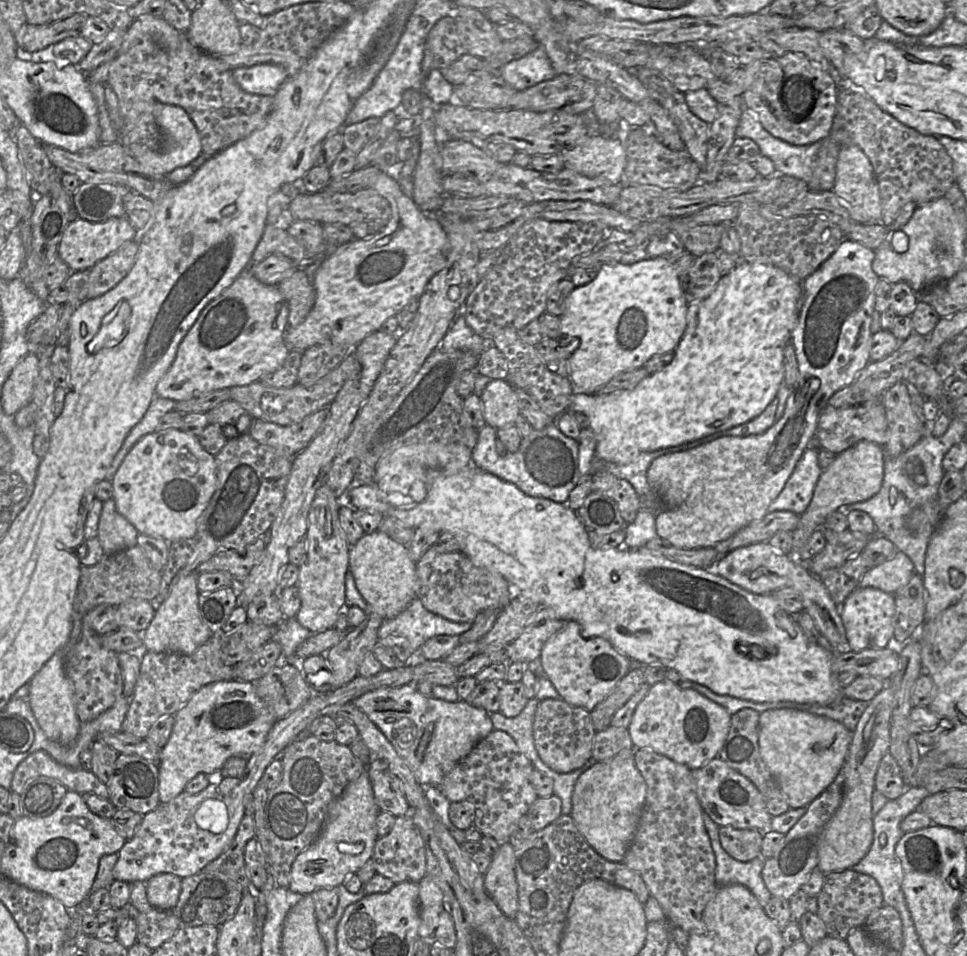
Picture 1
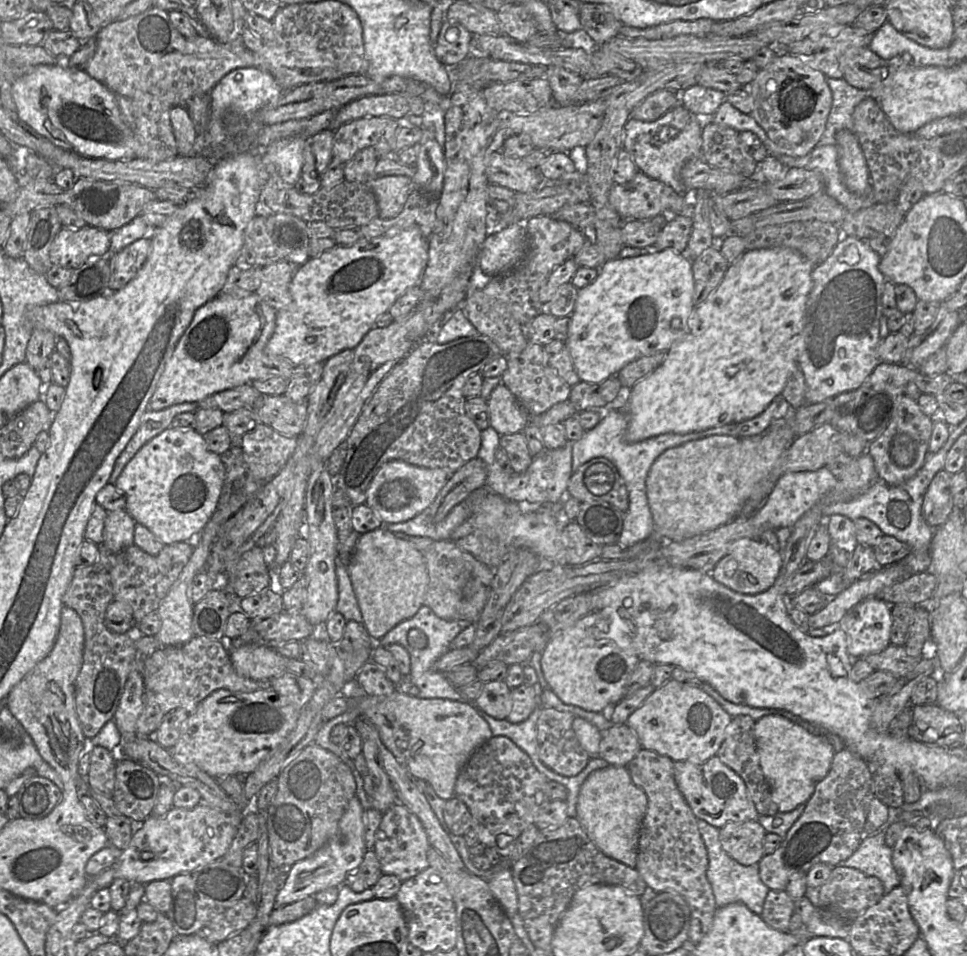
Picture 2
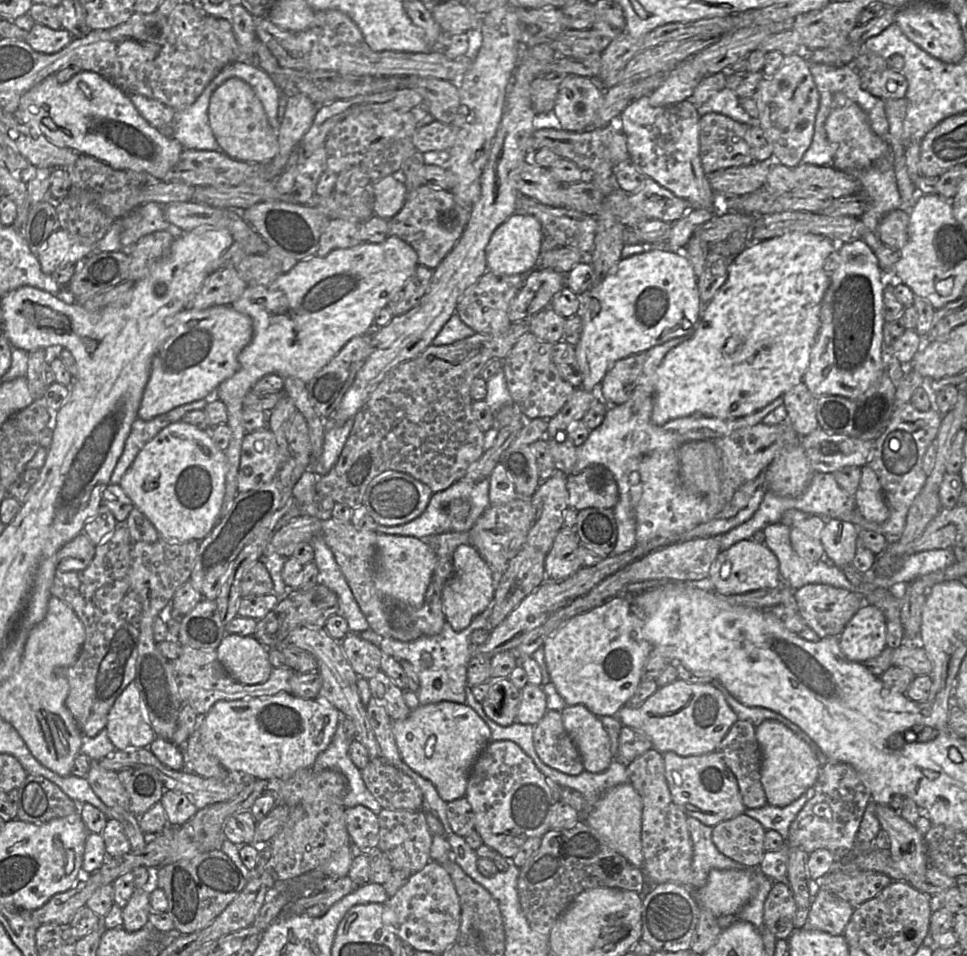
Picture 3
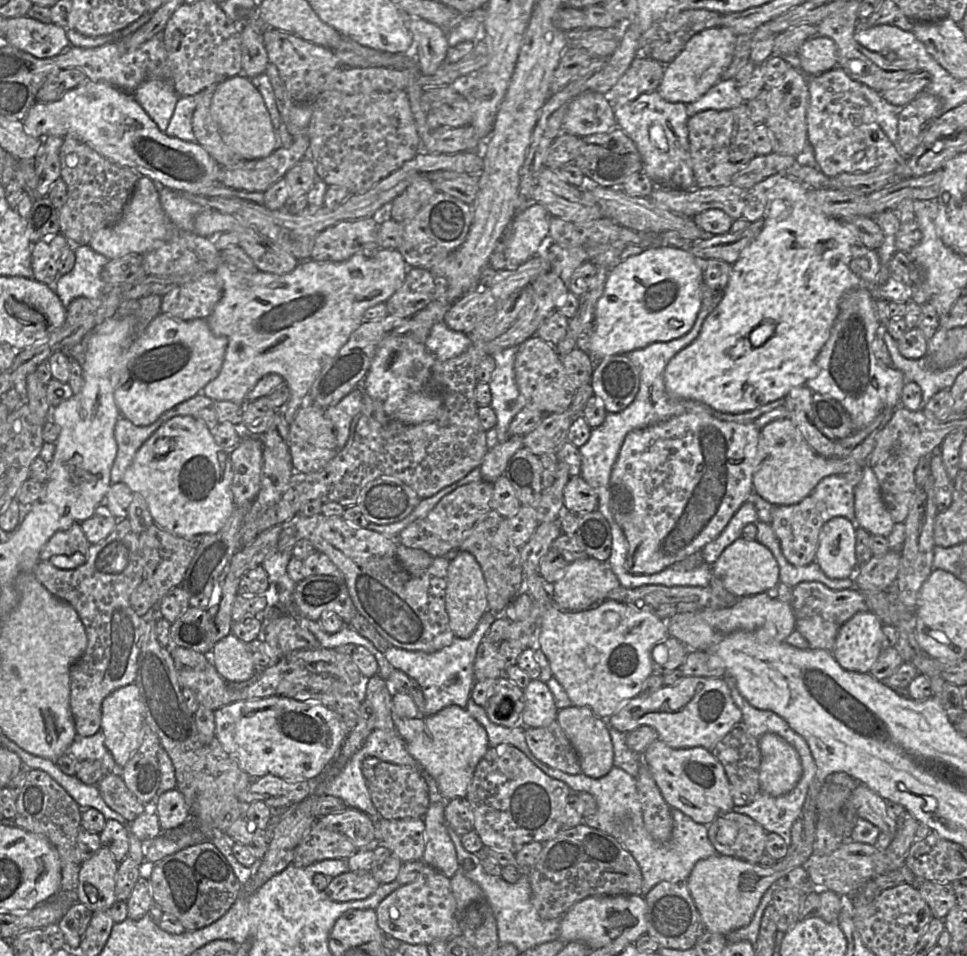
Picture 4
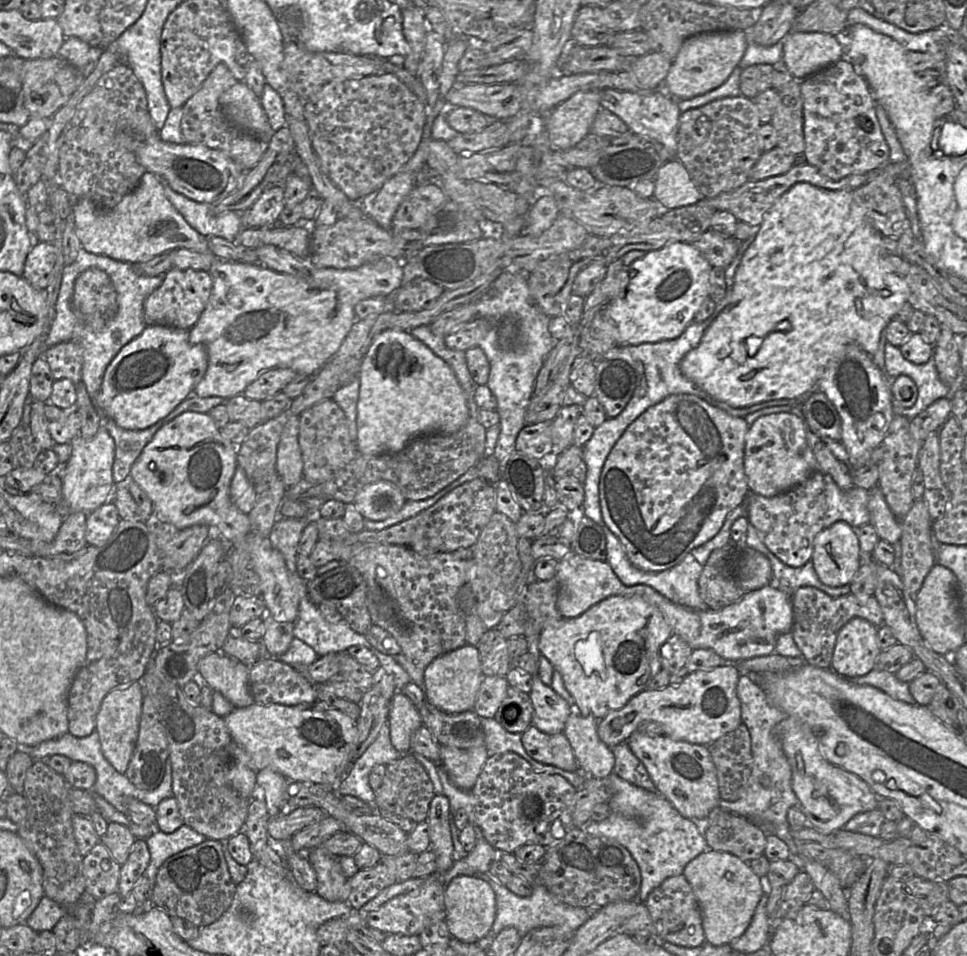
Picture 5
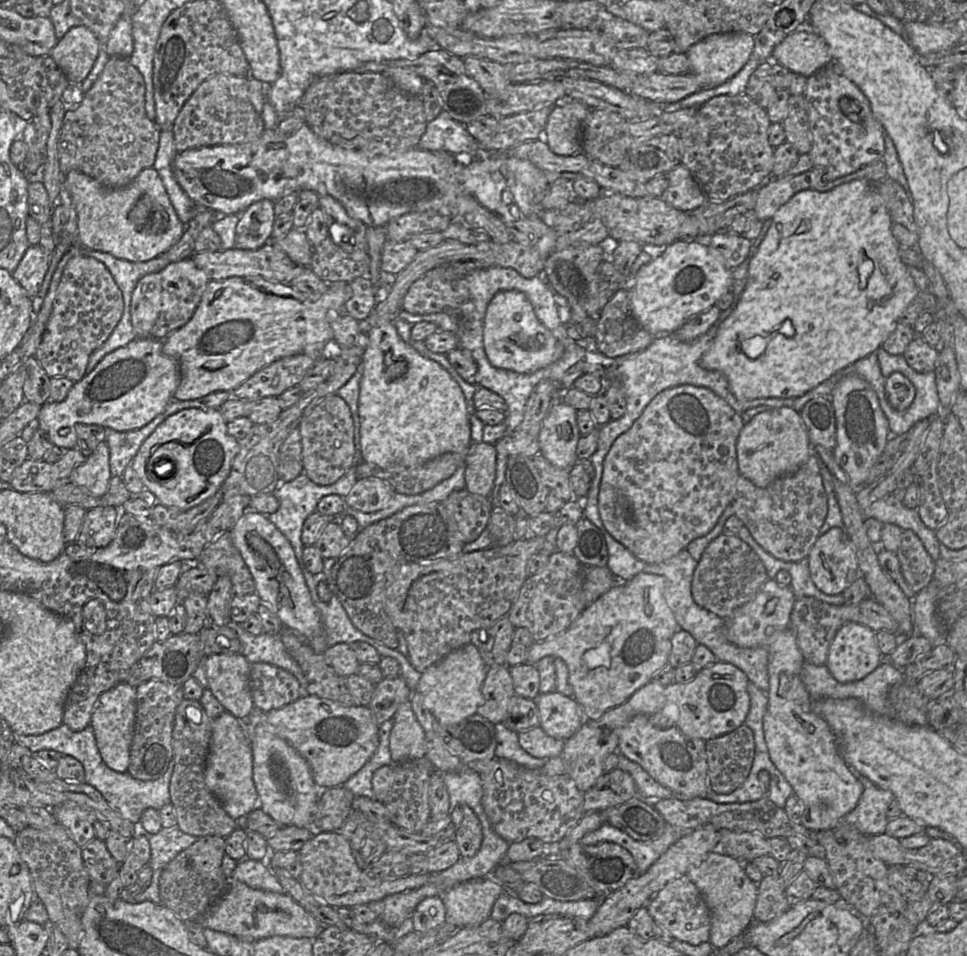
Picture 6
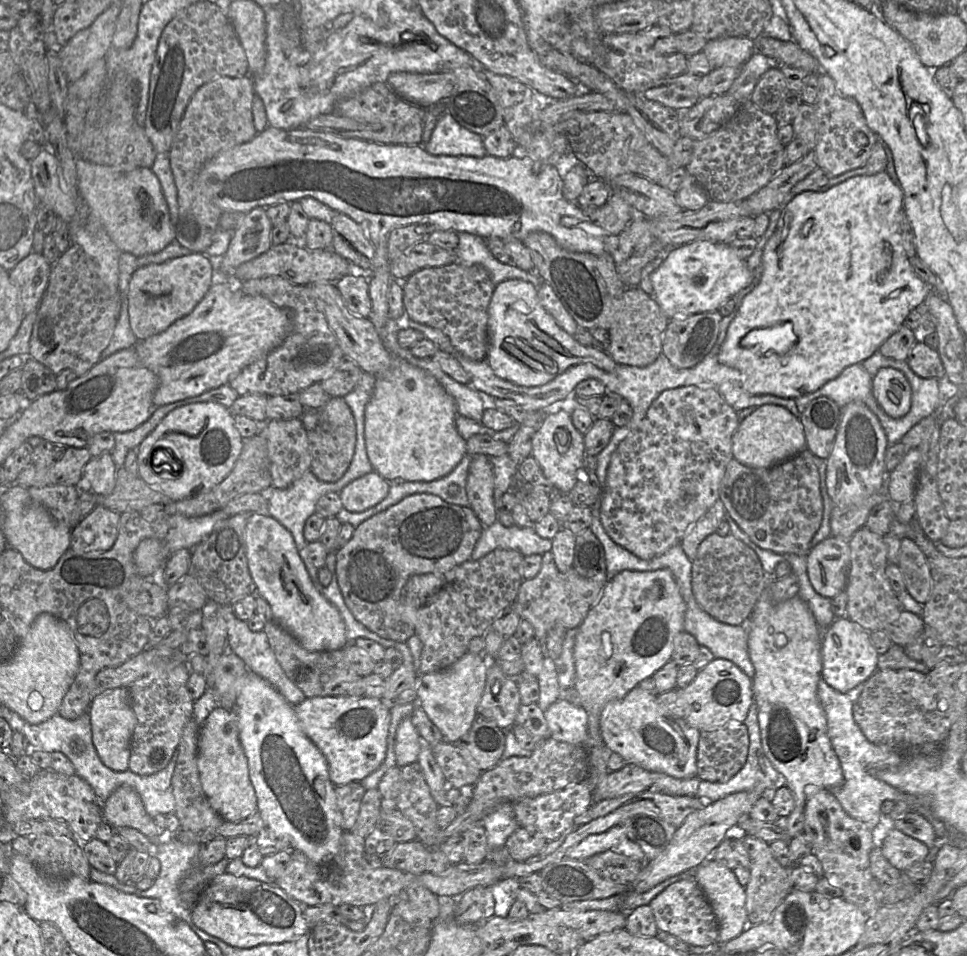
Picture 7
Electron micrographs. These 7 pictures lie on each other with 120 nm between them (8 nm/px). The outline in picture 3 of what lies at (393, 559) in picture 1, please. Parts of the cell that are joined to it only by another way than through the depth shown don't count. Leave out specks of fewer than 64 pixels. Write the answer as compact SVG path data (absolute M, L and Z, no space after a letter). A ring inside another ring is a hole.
M378 533L376 544L376 587L415 609L422 607L438 555L423 540L415 537Z

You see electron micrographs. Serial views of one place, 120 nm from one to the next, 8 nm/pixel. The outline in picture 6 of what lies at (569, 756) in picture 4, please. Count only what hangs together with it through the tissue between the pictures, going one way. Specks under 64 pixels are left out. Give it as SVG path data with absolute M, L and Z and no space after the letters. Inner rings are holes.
M539 726L518 732L518 741L528 754L544 759L560 756L565 743L547 735Z

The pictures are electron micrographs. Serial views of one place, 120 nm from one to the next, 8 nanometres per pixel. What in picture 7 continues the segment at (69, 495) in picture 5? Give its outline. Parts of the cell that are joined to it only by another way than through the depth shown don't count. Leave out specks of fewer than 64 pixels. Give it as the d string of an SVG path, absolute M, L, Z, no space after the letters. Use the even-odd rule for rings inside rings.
M104 452L92 457L85 465L81 484L96 496L108 496L114 490L117 469L112 453Z

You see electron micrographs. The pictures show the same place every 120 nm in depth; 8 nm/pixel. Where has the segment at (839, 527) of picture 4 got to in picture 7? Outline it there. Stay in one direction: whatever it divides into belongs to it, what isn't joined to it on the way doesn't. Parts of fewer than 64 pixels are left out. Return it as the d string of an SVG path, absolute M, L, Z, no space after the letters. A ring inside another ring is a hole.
M830 535L810 549L807 574L814 590L833 599L845 590L850 565L848 540Z

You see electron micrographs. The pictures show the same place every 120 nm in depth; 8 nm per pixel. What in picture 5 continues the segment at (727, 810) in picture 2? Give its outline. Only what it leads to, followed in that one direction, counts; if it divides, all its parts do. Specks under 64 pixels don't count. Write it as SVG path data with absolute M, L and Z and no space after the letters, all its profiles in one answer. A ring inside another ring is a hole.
M636 730L630 735L626 742L633 754L646 768L657 792L668 800L681 816L696 824L696 821L707 821L710 812L719 807L721 797L719 794L718 781L707 746L675 741L666 735L650 736Z

